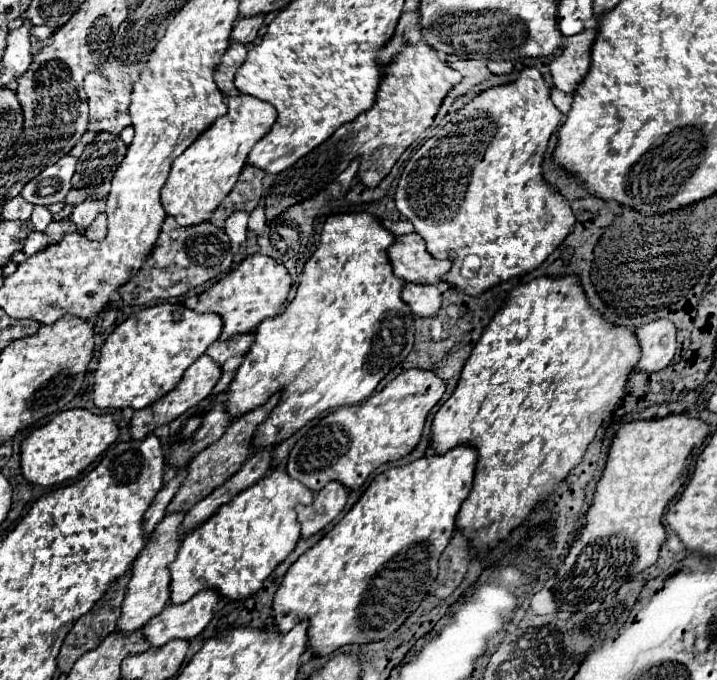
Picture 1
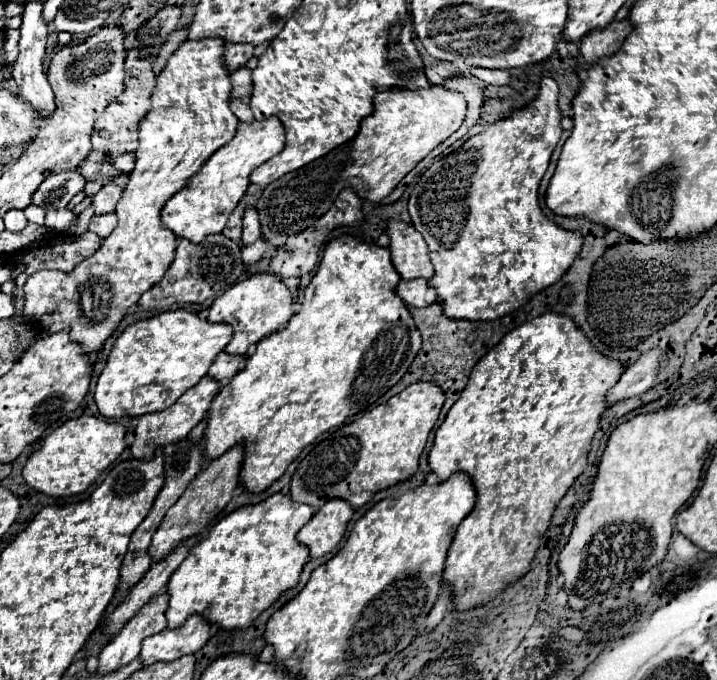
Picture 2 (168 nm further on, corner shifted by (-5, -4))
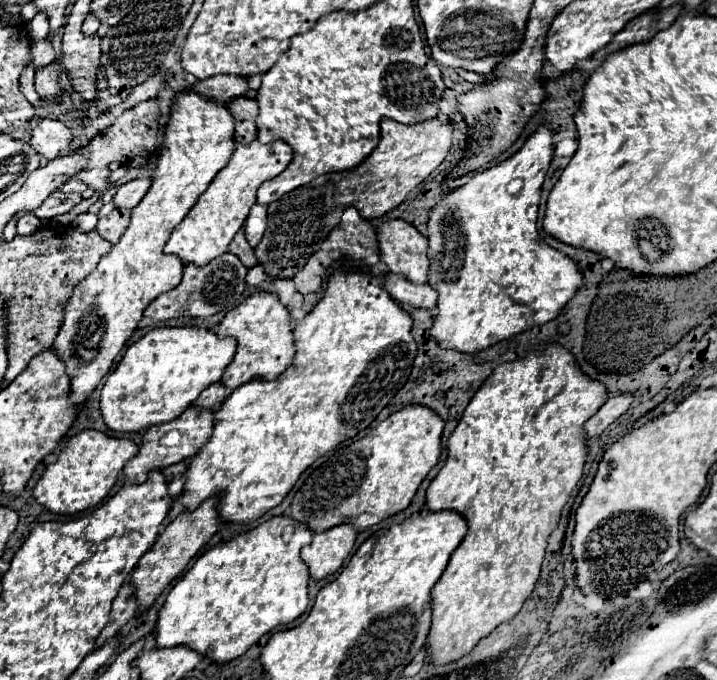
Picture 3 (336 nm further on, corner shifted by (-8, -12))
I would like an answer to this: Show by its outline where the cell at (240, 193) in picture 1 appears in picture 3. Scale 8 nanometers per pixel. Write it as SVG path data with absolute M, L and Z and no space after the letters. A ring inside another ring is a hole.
M238 230L238 234L236 234L234 240L230 242L230 252L236 254L246 268L252 268L252 266L256 264L254 250L252 250L252 246L246 242L246 238L244 238L244 230Z

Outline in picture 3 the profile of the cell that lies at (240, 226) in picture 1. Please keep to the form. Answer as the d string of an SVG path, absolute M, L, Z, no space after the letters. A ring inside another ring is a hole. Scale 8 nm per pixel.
M254 204L250 208L250 214L246 218L246 224L244 224L244 232L246 232L246 240L252 248L258 246L258 242L262 240L262 234L264 234L264 228L266 228L266 208L260 206L260 204Z

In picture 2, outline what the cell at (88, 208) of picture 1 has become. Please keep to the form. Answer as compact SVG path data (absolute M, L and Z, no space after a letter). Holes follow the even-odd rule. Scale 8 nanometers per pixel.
M109 182L105 184L95 196L93 196L93 206L95 206L95 212L97 214L107 214L107 212L113 212L119 198L123 194L123 186L117 186L115 182Z

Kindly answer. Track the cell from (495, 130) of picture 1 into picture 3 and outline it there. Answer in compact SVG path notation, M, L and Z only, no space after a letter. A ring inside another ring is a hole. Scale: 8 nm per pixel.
M540 124L538 130L534 134L528 136L528 140L524 142L524 146L512 154L508 160L504 162L498 162L482 172L474 172L470 176L470 180L460 186L460 188L454 188L452 192L444 194L436 206L430 210L428 214L428 242L430 242L430 248L428 248L428 258L430 258L430 284L432 288L438 292L438 314L434 318L434 324L430 328L430 334L436 342L444 344L444 348L456 348L460 352L476 352L476 350L484 350L488 348L490 344L494 342L500 342L500 340L506 340L514 334L520 334L522 330L528 330L532 326L538 326L538 324L544 324L552 318L558 316L560 308L574 296L574 292L582 286L582 274L576 266L576 262L562 254L560 250L554 250L552 246L548 246L540 236L538 236L538 230L536 230L536 214L538 214L538 204L540 204L540 190L542 190L542 182L544 182L544 176L550 168L550 162L554 158L554 142L552 142L552 130L550 126L546 124Z

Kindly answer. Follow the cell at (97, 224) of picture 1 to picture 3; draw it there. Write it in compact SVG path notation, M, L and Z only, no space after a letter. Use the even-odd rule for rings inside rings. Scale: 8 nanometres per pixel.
M112 210L108 216L98 220L96 230L98 230L98 234L102 238L106 238L108 242L116 244L120 240L122 232L126 230L128 222L130 222L130 210Z

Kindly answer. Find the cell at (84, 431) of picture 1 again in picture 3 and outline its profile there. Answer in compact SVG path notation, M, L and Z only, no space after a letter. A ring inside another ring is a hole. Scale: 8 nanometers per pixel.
M82 430L72 436L54 464L48 464L42 478L34 486L34 498L56 514L76 514L98 506L118 480L124 464L138 452L138 446L128 438L108 436L100 430Z

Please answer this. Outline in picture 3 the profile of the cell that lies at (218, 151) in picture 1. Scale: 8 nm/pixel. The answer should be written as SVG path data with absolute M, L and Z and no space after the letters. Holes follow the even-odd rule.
M254 140L250 144L236 144L230 162L215 176L208 190L190 208L184 220L174 228L164 252L176 254L184 264L194 262L198 266L208 264L216 256L228 252L228 244L234 234L244 226L250 206L256 202L256 190L262 182L278 176L292 160L292 148L284 140L274 140L272 144L262 144Z

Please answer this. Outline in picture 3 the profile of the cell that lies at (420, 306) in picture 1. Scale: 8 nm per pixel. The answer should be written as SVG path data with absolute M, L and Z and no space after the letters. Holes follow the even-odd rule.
M388 274L386 276L386 292L398 304L410 304L416 308L426 308L426 310L436 308L438 292L434 292L434 288L430 284L412 284L404 276Z

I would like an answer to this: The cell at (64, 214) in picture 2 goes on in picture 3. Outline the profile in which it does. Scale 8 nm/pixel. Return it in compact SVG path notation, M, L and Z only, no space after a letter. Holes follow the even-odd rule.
M86 212L86 214L76 216L76 220L72 222L72 226L74 226L76 230L80 230L80 232L90 232L90 230L94 230L94 228L96 228L96 222L98 222L96 214Z

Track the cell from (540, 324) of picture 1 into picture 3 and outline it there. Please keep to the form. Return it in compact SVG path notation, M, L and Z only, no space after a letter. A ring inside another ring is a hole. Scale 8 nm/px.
M546 344L542 348L542 352L528 352L524 358L514 360L514 362L506 362L500 366L500 370L492 372L492 376L488 376L488 380L484 380L484 384L480 386L480 390L476 390L476 394L472 396L470 404L466 406L462 418L458 420L456 430L450 434L448 438L448 448L446 448L446 460L444 466L440 468L440 472L436 474L436 478L430 482L428 490L426 490L426 502L430 510L456 510L460 512L466 522L468 522L468 534L464 536L464 540L460 542L460 546L452 552L450 562L444 570L444 574L440 576L440 580L436 582L436 586L432 588L432 628L428 634L428 652L432 656L432 660L436 664L448 664L450 660L458 660L460 656L468 654L474 644L488 636L498 624L510 620L524 604L524 600L532 594L534 584L540 576L540 566L544 560L544 550L546 550L546 538L550 536L550 532L556 528L558 520L560 520L560 512L564 508L564 504L568 502L572 490L576 488L576 484L582 478L582 470L584 470L584 462L586 462L586 430L584 430L584 422L594 416L598 412L598 408L608 400L608 392L604 384L598 384L598 380L586 376L578 364L574 364L572 354L562 348L560 344Z

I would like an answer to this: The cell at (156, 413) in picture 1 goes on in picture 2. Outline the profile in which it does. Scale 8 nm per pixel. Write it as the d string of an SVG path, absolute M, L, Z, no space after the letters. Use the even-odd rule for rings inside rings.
M205 376L195 388L191 388L191 392L185 392L171 408L163 410L163 412L153 412L147 416L141 416L135 428L135 440L131 444L131 454L137 460L149 460L155 452L155 448L159 446L167 446L167 444L175 444L179 440L185 440L185 436L205 418L213 398L217 396L219 386L215 380L211 380L209 376Z

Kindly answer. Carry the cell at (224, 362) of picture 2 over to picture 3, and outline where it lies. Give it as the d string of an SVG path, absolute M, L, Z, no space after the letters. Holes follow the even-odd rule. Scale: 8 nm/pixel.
M220 382L218 384L210 384L210 388L206 388L206 392L202 392L202 396L198 396L198 400L194 402L196 406L202 406L202 408L212 408L212 410L218 410L218 406L228 398L232 390L222 386Z

